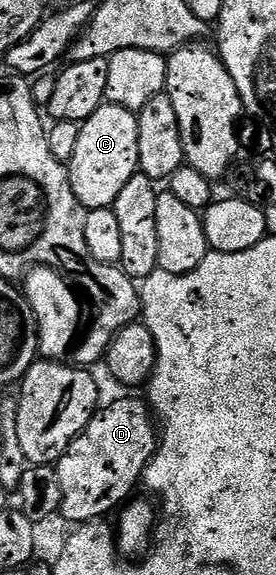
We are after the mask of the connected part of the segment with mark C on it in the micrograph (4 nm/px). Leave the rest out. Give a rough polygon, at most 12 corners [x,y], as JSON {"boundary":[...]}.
{"boundary":[[101,104],[66,165],[85,211],[140,169],[137,115]]}

